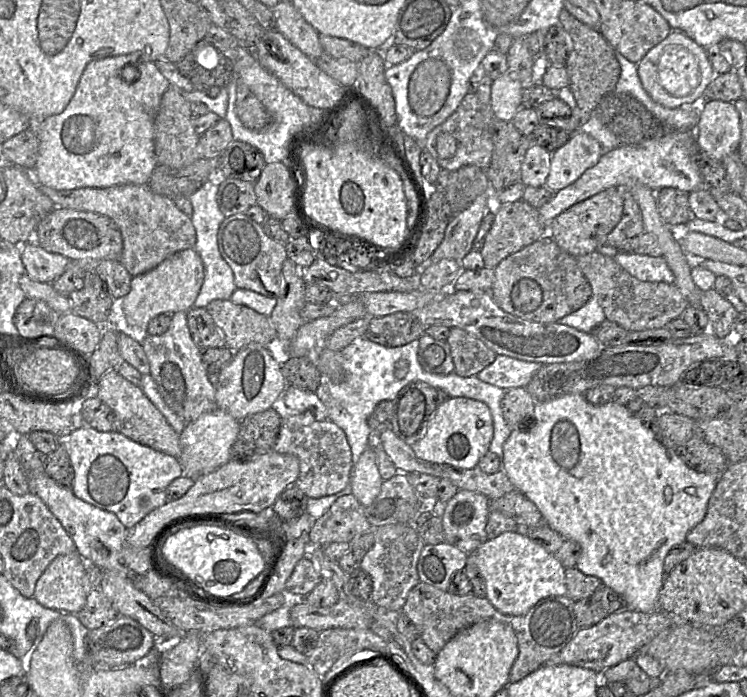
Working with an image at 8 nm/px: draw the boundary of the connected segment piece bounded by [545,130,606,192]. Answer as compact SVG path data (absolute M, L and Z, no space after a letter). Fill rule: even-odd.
M577 131L569 141L551 154L546 187L556 192L576 181L594 166L606 150L589 134Z

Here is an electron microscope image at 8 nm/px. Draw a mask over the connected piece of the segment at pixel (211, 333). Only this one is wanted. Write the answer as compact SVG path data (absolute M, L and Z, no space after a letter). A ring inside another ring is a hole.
M192 307L187 311L187 324L198 347L225 347L225 338L206 308Z

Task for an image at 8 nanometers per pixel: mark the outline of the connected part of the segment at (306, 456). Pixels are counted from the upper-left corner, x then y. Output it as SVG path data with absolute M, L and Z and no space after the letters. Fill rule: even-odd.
M283 411L279 434L273 450L291 454L299 460L297 486L308 498L321 498L342 491L349 483L353 468L352 453L344 431L330 420L317 421L311 412Z

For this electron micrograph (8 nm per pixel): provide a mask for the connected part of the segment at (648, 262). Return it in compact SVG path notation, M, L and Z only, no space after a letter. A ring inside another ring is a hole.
M618 251L613 259L640 281L674 283L674 274L663 256L653 257Z

